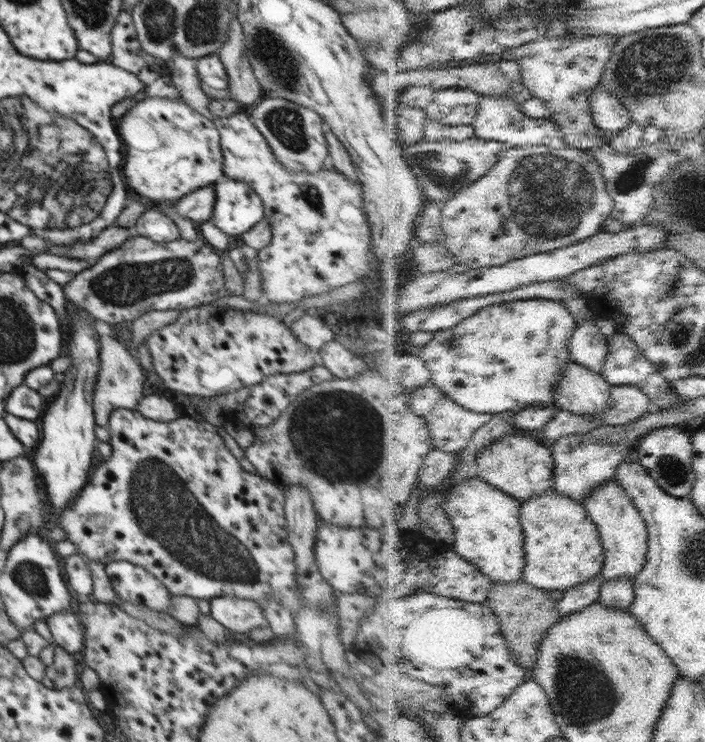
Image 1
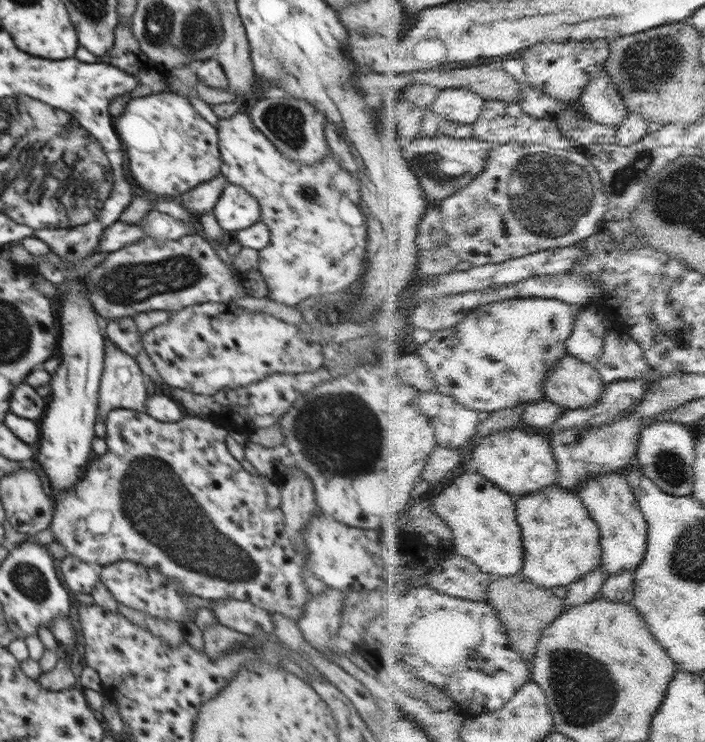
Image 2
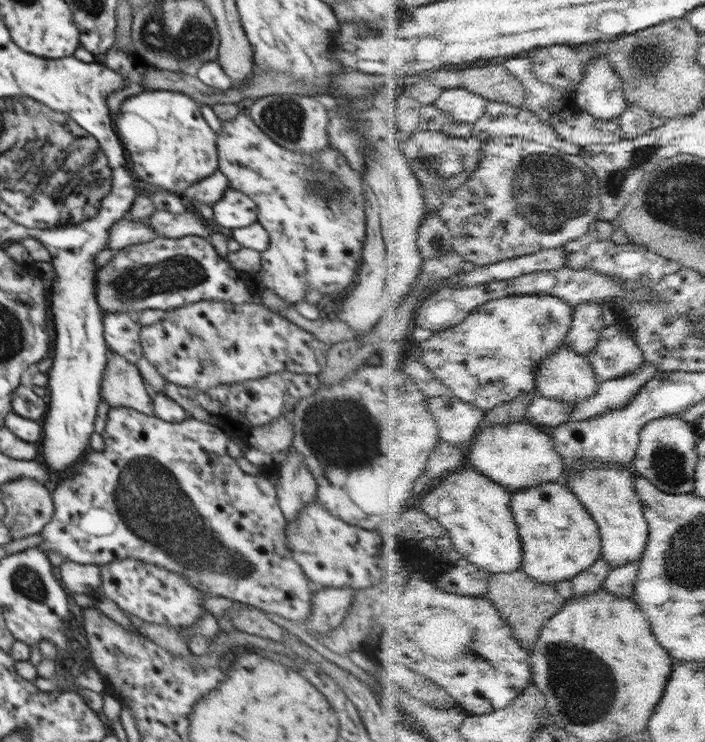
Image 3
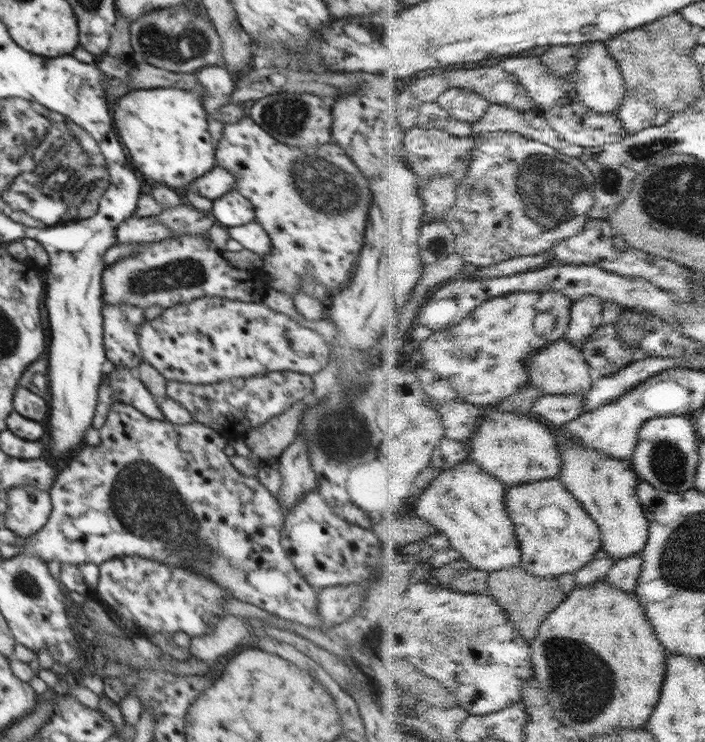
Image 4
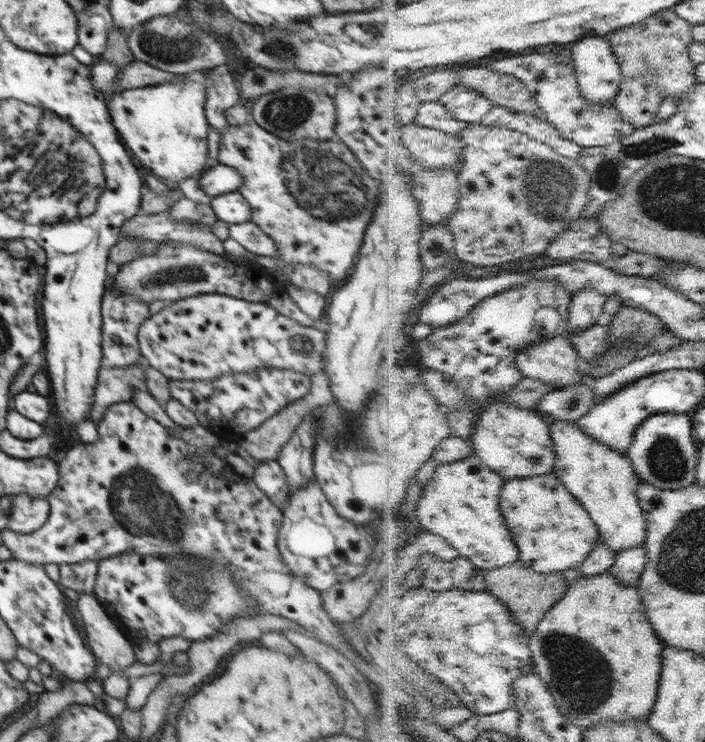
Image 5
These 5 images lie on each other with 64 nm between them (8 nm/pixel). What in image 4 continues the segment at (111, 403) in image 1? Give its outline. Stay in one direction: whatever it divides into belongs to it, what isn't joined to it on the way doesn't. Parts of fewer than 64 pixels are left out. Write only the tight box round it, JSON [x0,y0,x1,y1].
[109,364,168,421]

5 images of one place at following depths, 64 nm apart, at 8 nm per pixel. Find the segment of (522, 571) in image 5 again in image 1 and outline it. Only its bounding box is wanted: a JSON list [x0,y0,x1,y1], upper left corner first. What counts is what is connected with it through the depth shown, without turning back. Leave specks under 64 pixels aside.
[488,579,562,673]

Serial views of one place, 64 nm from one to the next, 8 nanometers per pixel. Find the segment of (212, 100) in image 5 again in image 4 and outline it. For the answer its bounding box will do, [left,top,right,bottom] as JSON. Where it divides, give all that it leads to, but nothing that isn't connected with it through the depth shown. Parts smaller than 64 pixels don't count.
[195,66,238,120]

